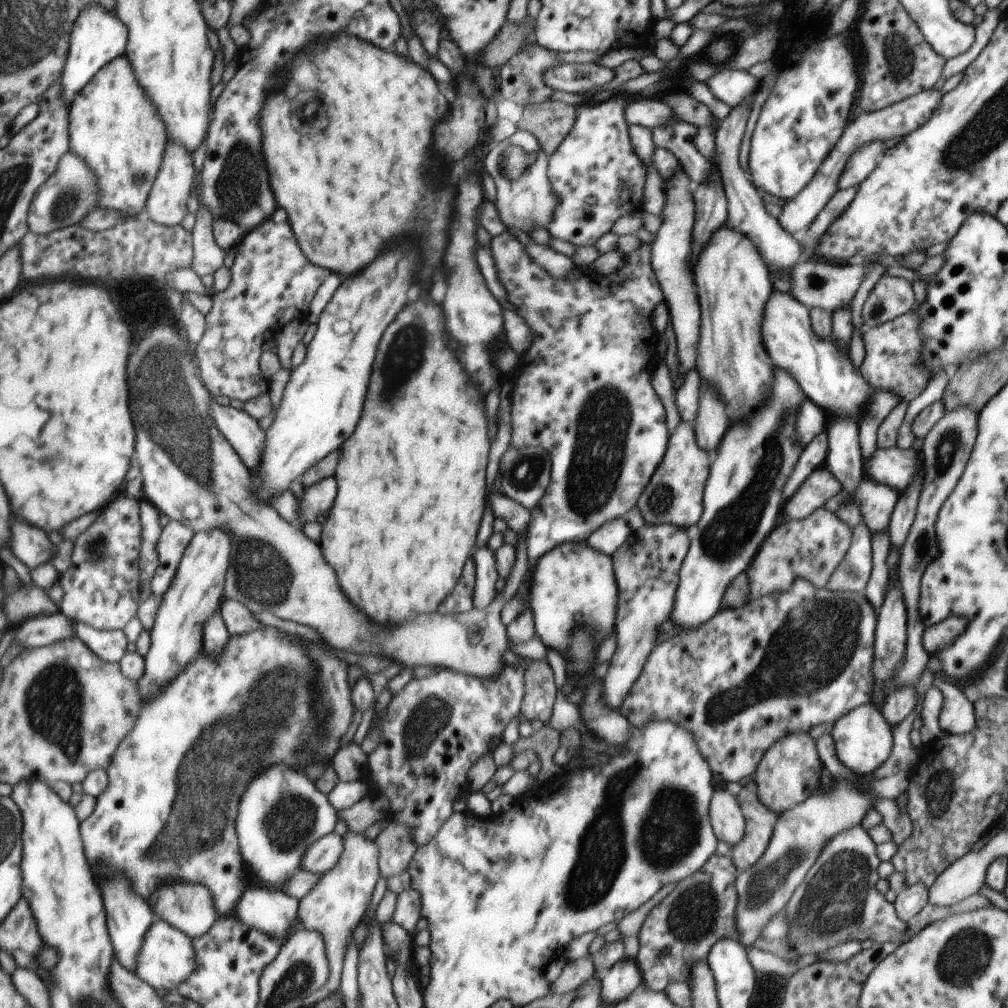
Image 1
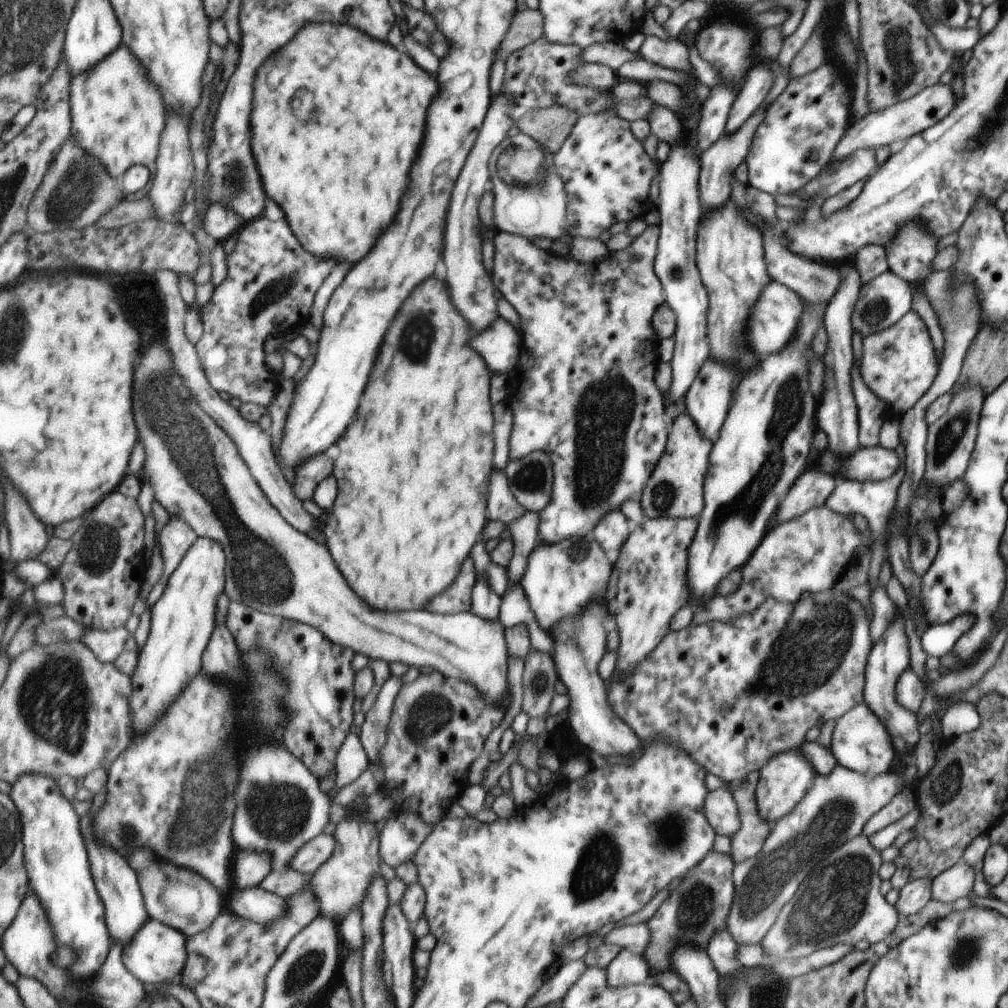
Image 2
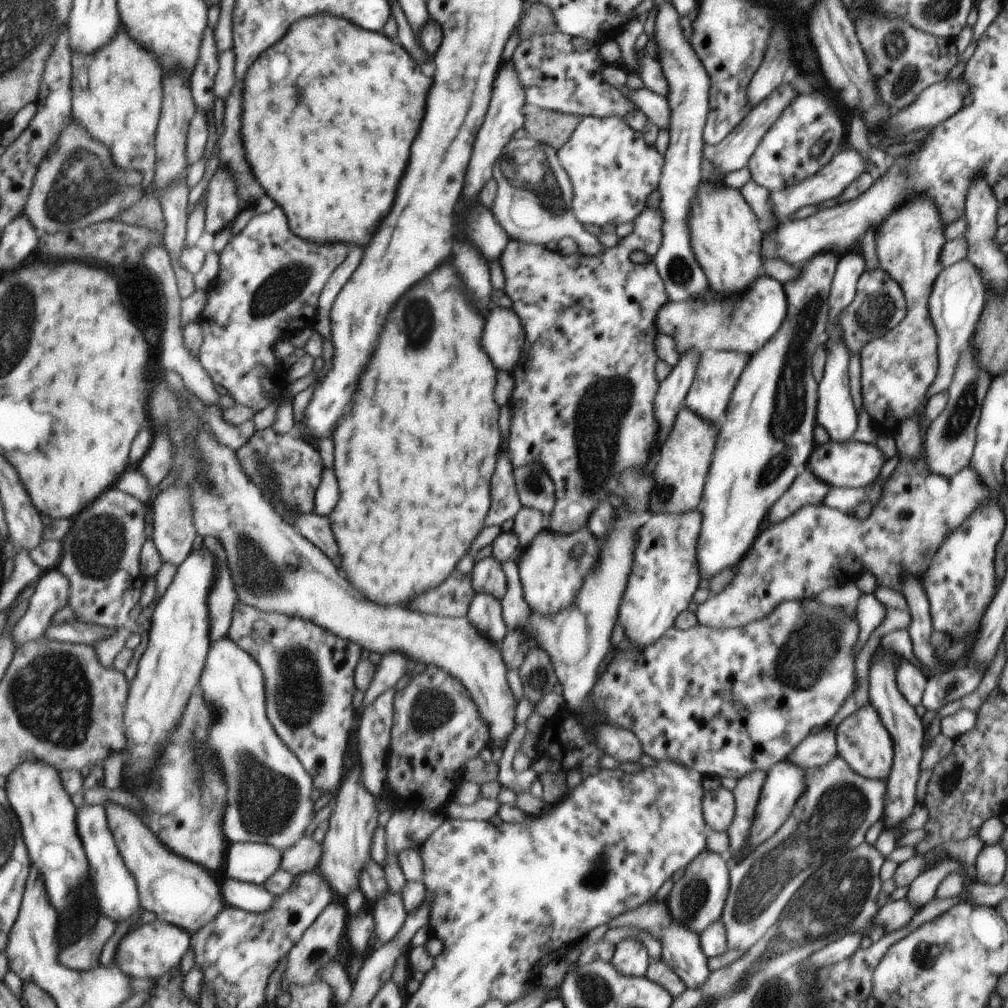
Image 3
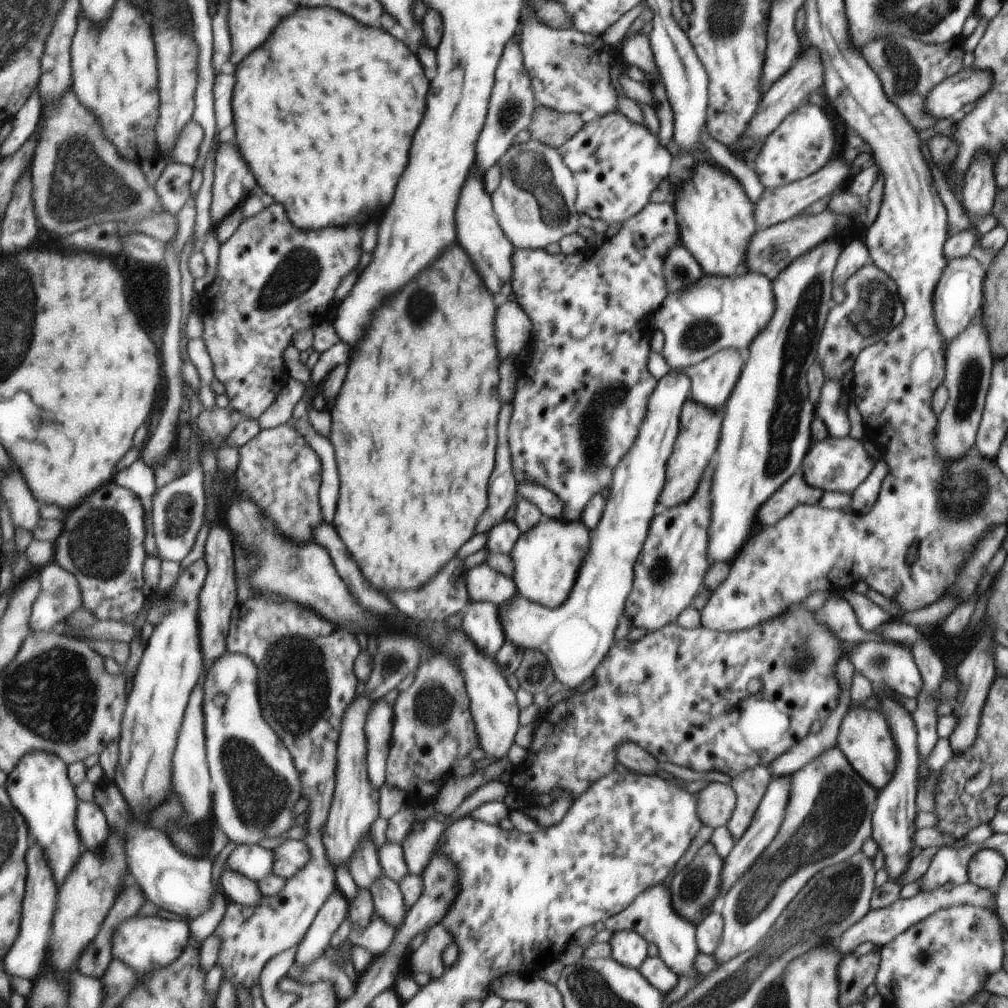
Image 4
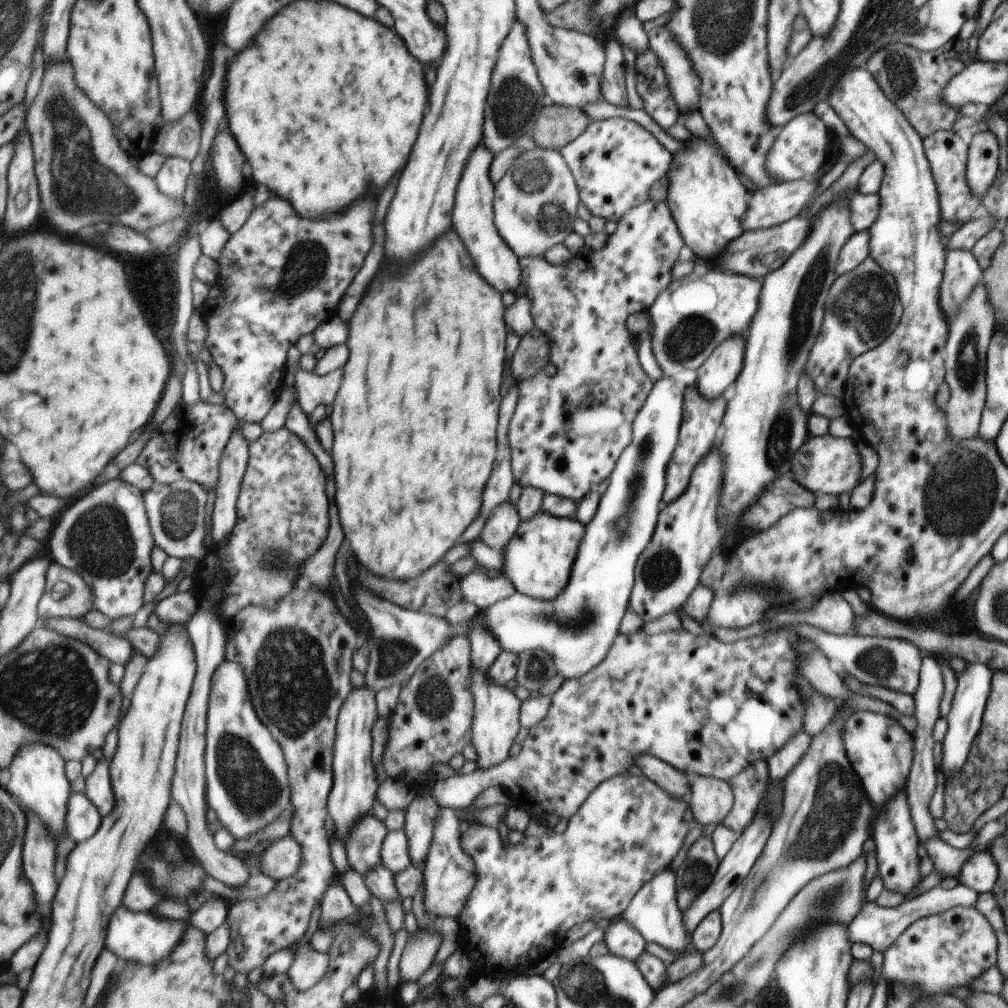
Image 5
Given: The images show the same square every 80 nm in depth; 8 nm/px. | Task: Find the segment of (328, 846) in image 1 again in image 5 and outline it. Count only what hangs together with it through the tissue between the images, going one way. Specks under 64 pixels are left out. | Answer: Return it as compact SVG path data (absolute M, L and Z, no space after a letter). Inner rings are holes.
M285 836L270 844L261 854L261 868L263 874L276 881L293 876L302 861L302 844L293 836Z

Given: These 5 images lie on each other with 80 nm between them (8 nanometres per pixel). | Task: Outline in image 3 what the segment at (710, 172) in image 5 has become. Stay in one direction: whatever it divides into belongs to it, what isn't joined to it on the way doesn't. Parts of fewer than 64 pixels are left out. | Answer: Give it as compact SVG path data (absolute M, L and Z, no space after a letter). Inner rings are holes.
M703 180L701 188L697 188L693 212L689 216L689 234L693 252L697 252L697 260L701 260L701 268L705 268L705 276L709 276L709 286L715 292L735 294L749 286L761 264L759 258L759 240L761 232L757 228L757 220L740 189L723 186L713 186Z

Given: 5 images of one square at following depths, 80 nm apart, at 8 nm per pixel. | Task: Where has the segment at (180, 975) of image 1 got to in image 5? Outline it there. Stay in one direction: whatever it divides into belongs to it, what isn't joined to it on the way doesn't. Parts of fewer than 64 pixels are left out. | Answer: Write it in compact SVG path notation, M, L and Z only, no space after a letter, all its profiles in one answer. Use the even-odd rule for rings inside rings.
M121 906L117 910L117 916L113 916L113 924L109 926L107 948L125 960L133 960L133 962L141 962L141 964L155 964L155 962L167 958L175 950L175 946L182 941L186 926L185 921L175 922L175 920L171 920L169 922L167 920L167 922L163 922L161 920L159 922L145 912L131 914L131 910Z

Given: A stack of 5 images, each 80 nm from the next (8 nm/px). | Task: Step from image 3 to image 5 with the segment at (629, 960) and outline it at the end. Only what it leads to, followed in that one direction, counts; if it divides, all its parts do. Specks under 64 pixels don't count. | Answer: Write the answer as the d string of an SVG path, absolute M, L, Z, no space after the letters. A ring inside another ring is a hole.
M613 917L603 931L602 941L612 955L633 961L643 951L645 939L621 917Z

